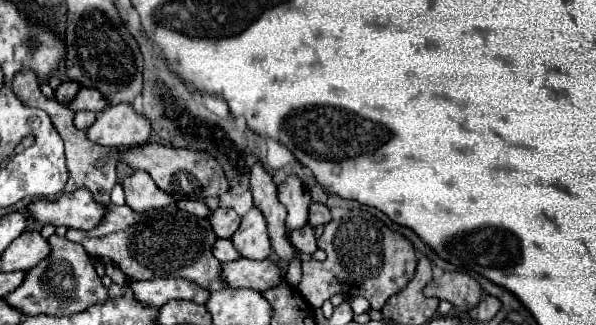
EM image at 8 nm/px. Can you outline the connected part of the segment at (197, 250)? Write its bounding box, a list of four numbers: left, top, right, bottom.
[65,204,225,292]

